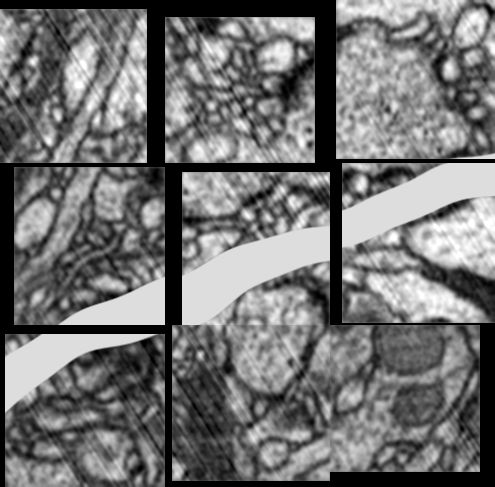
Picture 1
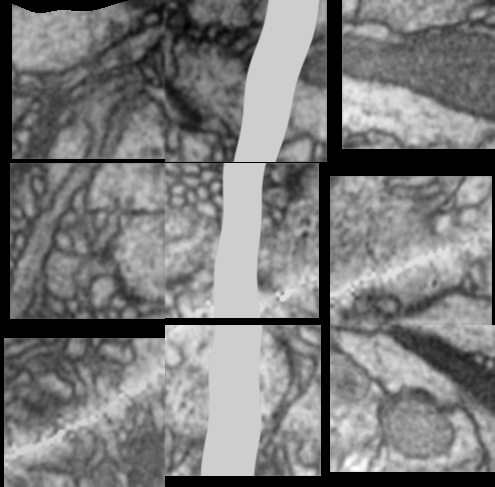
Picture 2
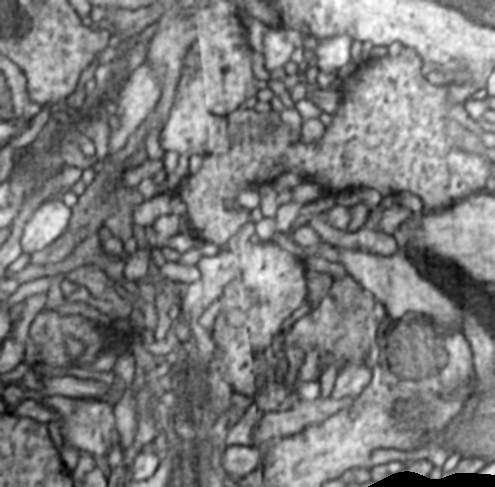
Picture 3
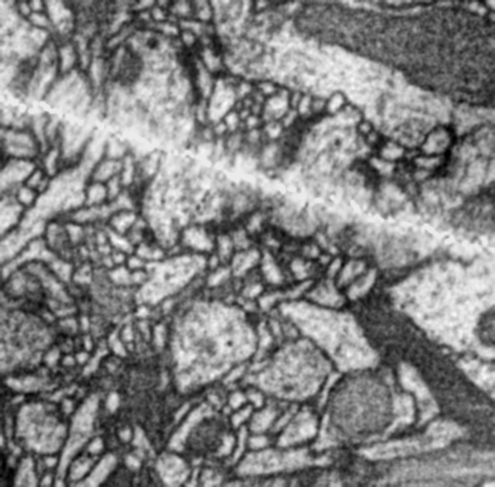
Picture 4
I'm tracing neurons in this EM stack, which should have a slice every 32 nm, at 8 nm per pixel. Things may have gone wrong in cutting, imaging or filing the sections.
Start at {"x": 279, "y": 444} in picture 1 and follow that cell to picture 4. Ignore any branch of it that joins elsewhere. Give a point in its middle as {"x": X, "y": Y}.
{"x": 173, "y": 471}

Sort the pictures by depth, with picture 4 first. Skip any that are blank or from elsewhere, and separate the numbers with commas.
4, 3, 2, 1

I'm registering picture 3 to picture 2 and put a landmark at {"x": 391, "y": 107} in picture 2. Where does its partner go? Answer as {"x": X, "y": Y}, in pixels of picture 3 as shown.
{"x": 416, "y": 20}

